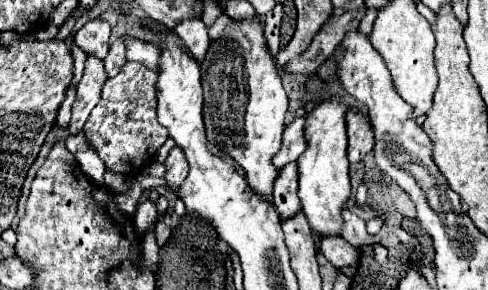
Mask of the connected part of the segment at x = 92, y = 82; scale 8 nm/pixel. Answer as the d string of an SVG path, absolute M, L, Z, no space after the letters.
M87 57L85 63L85 73L83 79L79 81L77 87L77 97L71 109L71 123L69 123L69 135L81 133L91 109L99 103L101 99L101 87L107 81L103 73L103 61L95 61L95 57Z

